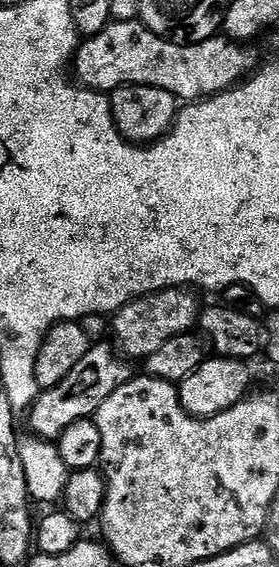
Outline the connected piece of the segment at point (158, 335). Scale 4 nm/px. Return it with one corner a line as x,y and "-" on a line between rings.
189,288
165,289
146,297
136,297
122,306
112,317
112,337
115,337
113,340
117,348
127,358
145,359
160,351
168,339
176,339
176,335
191,332
200,321
200,304
193,295

